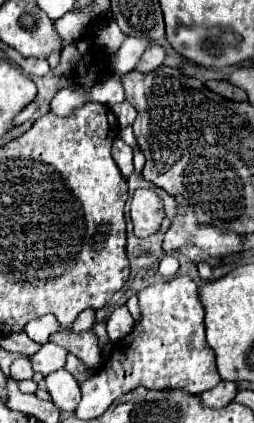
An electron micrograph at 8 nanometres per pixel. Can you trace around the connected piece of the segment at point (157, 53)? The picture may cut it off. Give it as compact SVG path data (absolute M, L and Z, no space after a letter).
M153 45L153 47L149 47L149 49L143 53L143 57L141 57L139 65L137 65L137 71L149 73L149 71L161 67L163 61L165 61L165 55L167 55L167 53L165 53L165 47L163 47L163 45Z

